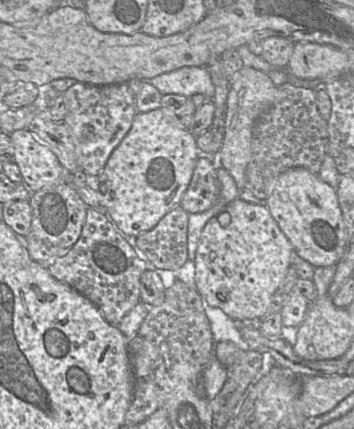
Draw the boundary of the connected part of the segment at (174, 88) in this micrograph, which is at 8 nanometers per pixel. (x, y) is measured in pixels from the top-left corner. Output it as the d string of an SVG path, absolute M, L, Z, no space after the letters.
M206 66L183 67L145 82L154 85L162 95L181 94L192 97L195 94L204 94L210 98L215 95L215 86Z

